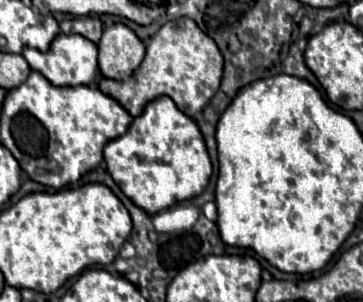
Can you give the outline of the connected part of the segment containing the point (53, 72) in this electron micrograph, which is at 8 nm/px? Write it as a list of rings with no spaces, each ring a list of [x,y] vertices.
[[[58,35],[52,41],[48,53],[40,53],[36,49],[24,49],[24,59],[28,61],[32,71],[42,73],[56,87],[76,87],[76,85],[92,85],[98,73],[98,49],[94,43],[80,35]]]

